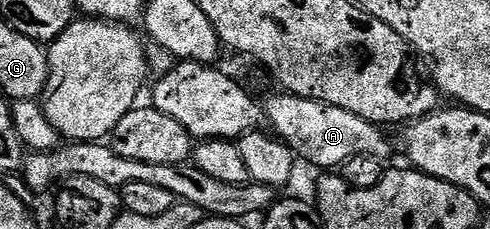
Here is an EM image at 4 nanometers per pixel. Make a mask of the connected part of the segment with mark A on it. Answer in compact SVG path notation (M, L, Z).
M270 96L264 100L264 116L271 124L273 135L293 150L295 157L307 160L322 168L318 170L341 169L348 158L376 156L386 158L390 152L390 140L377 124L352 114L352 110L340 110L340 106L325 104L319 100L309 100L303 96Z

